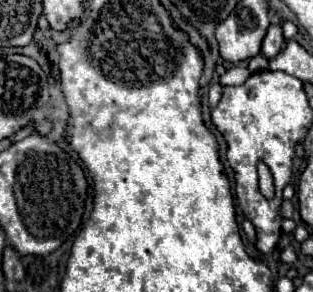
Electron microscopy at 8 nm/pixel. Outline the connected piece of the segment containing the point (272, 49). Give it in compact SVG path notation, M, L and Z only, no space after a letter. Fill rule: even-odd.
M273 24L269 30L267 30L267 36L263 38L263 46L261 46L261 54L271 60L273 56L277 56L277 52L281 50L281 44L283 44L283 34L281 34L281 26Z

